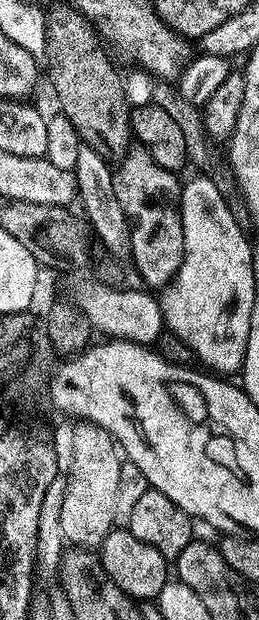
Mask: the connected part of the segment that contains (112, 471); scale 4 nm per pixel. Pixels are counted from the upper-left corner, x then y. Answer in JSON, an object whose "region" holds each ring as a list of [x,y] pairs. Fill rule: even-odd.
{"region":[[[90,422],[76,425],[71,432],[71,465],[65,468],[67,485],[61,502],[59,530],[68,545],[98,549],[100,542],[116,527],[113,506],[123,460],[119,445],[104,428]]]}

